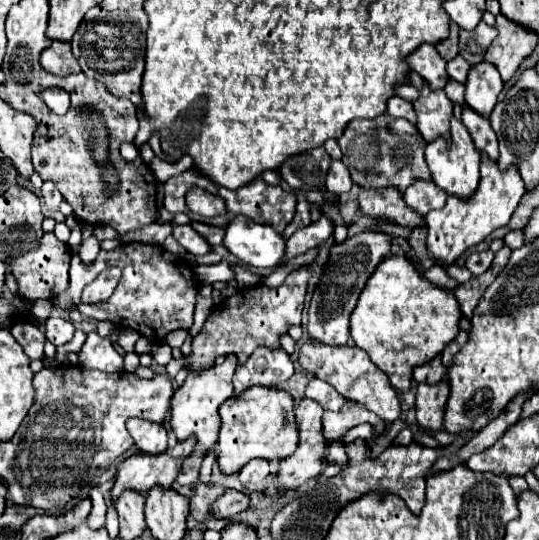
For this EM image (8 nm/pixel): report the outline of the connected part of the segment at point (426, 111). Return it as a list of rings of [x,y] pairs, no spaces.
[[[422,84],[420,98],[414,100],[412,106],[418,116],[416,128],[426,142],[432,142],[436,136],[444,136],[448,140],[452,102],[442,90],[430,90],[428,84]]]

